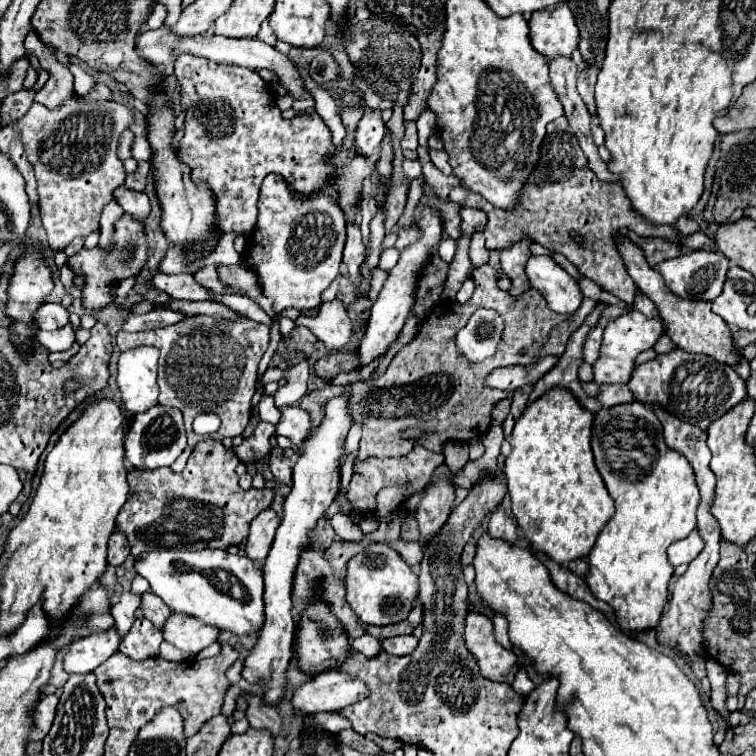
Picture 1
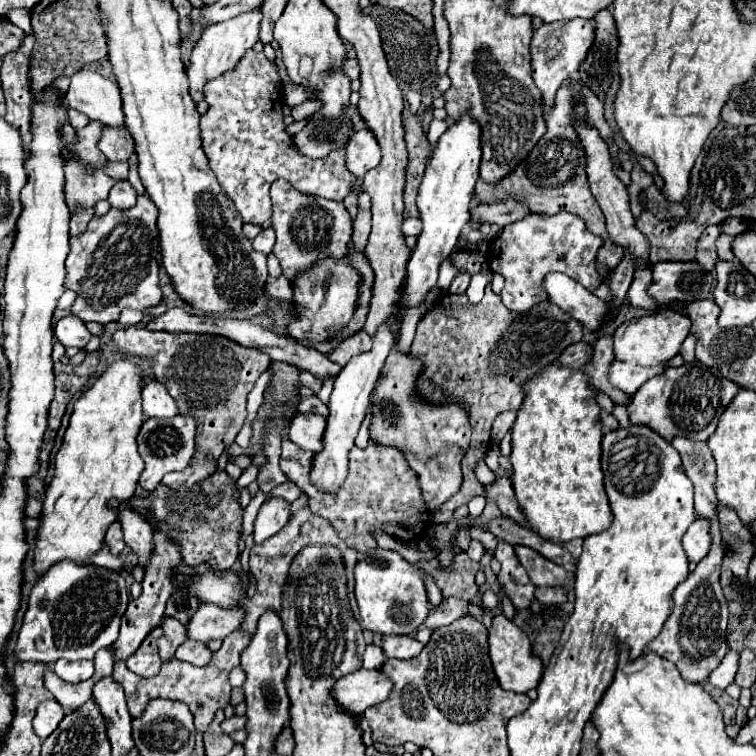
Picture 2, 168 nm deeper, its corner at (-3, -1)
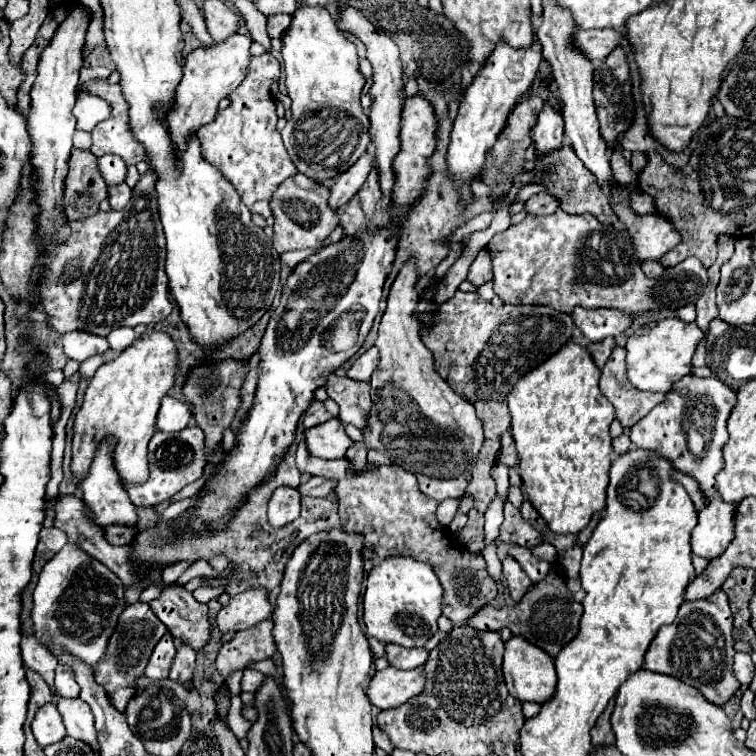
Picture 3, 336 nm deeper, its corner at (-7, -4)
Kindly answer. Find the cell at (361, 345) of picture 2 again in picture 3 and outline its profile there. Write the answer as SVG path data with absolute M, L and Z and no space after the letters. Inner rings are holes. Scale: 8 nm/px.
M371 346L365 354L361 354L357 360L353 360L353 364L347 368L347 376L353 380L361 380L361 382L369 382L373 370L377 368L379 362L379 354L377 348Z

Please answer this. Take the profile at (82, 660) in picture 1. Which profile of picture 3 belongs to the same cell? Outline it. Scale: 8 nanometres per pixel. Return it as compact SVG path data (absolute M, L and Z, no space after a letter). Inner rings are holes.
M59 664L55 668L55 688L59 696L67 696L67 698L79 696L79 684L75 684L75 674L65 664Z

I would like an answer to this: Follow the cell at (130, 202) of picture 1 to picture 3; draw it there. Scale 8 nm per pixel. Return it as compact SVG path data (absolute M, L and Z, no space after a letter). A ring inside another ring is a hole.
M117 184L117 186L109 186L109 204L113 210L121 210L131 202L131 188L127 184Z

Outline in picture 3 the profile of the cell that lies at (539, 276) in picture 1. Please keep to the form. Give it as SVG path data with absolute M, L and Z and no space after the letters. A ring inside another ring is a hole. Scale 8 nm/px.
M579 308L579 312L571 312L575 326L585 334L589 342L599 342L607 336L621 334L629 324L631 316L613 308Z

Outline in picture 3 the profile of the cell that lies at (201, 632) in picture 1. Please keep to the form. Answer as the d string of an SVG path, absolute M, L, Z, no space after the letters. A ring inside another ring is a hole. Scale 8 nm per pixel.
M253 588L247 592L241 592L227 602L215 618L215 628L225 632L239 632L245 628L255 626L261 620L267 620L273 612L273 606L265 594L263 588Z

